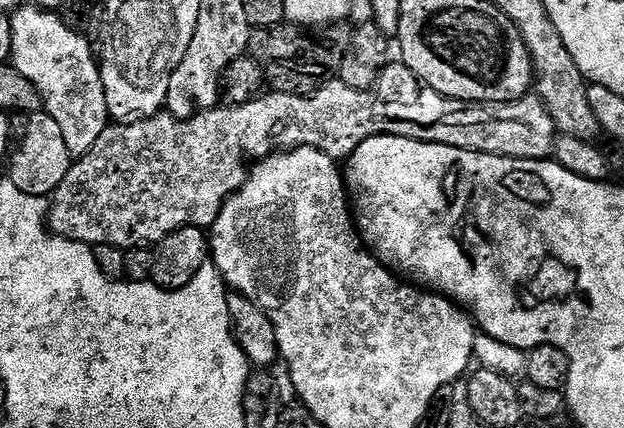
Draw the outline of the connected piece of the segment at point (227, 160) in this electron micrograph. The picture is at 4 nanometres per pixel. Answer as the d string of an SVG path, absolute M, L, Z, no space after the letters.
M390 63L386 65L384 71L381 73L381 78L377 80L376 85L374 85L372 89L352 89L343 84L339 79L334 79L312 95L293 97L289 93L280 94L276 91L269 91L264 95L254 97L252 101L248 101L242 105L225 103L216 109L208 109L206 113L195 115L190 121L180 121L172 117L169 112L162 111L153 117L147 118L146 121L110 124L109 128L103 131L103 135L99 135L99 139L95 139L95 147L91 147L91 151L87 151L87 155L76 158L76 160L70 164L63 183L59 183L57 190L51 194L47 224L50 233L55 234L56 237L66 237L68 241L78 241L90 247L95 245L114 245L124 250L133 249L137 245L153 247L167 235L184 229L187 225L193 225L196 229L208 230L215 223L219 211L225 205L225 200L228 199L232 193L240 191L241 182L244 181L247 176L245 160L247 160L248 157L253 157L252 159L264 159L266 157L272 157L273 154L278 151L302 149L304 145L310 145L312 149L324 149L326 155L334 159L347 159L352 155L353 149L359 147L359 143L363 143L369 137L406 137L407 139L415 139L416 141L430 141L432 145L450 145L456 149L466 149L467 151L486 153L487 155L543 161L554 152L558 136L557 128L551 119L551 115L547 111L547 107L541 102L540 97L536 95L526 95L520 97L518 101L508 101L507 103L491 103L490 101L471 101L466 103L463 101L452 101L450 97L439 95L439 91L424 88L421 84L421 80L419 80L405 64Z

